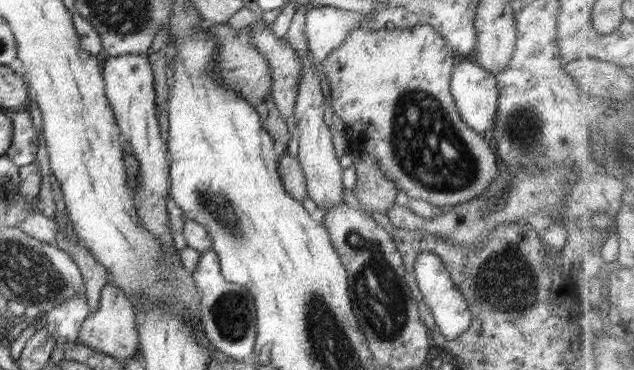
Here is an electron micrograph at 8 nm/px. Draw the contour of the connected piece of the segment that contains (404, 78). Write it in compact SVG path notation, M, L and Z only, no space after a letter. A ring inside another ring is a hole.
M358 24L350 29L348 38L346 38L340 46L334 47L334 50L328 53L328 56L324 58L320 66L320 71L325 74L325 78L328 79L334 115L340 117L351 130L351 137L349 138L350 150L352 151L357 148L358 150L363 150L364 153L371 154L378 161L383 173L395 182L395 185L398 186L400 191L407 192L411 198L426 200L426 202L429 202L433 206L439 206L440 208L456 207L458 204L473 200L493 183L493 180L499 173L496 165L497 158L494 152L492 152L489 143L484 139L484 135L472 130L472 127L469 127L466 121L462 120L459 110L456 108L454 97L450 92L451 74L454 63L458 59L449 43L429 24L396 30L365 29Z

